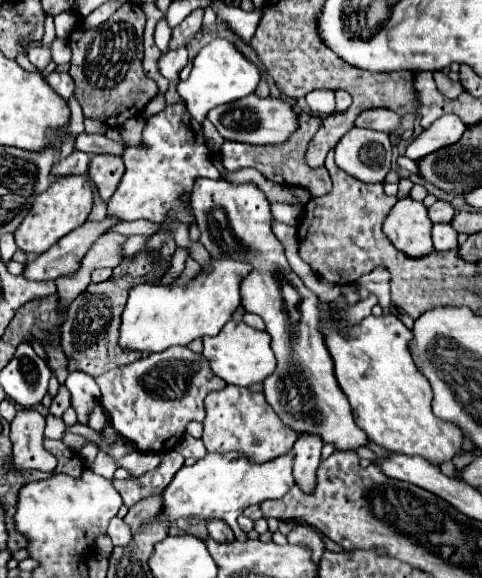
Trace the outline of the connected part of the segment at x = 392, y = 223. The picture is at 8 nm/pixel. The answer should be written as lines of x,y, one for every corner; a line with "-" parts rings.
407,196
397,200
393,210
387,214
383,232
393,246
407,256
425,256
433,252
431,226
425,204

